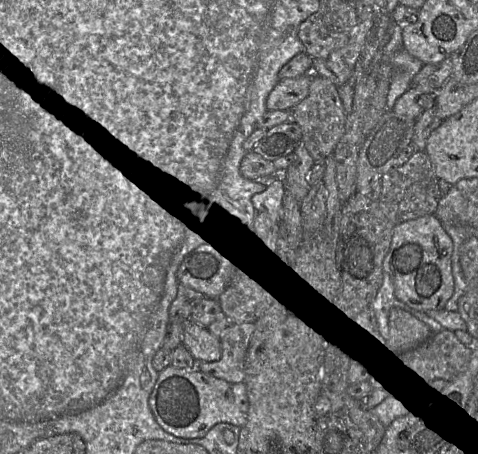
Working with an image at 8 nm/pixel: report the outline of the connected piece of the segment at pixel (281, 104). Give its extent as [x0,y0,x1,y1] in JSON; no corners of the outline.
[266,73,313,111]

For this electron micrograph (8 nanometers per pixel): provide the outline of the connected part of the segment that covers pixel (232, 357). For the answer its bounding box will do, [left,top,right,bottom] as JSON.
[196,323,255,385]

